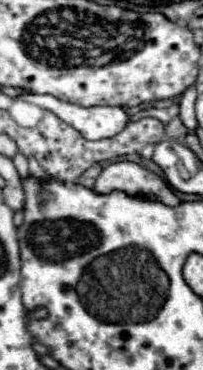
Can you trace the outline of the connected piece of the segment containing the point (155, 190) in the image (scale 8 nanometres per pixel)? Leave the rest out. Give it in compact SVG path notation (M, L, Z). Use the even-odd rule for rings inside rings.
M115 162L103 168L97 176L93 192L109 194L121 190L129 196L145 196L147 200L157 200L167 206L179 206L181 200L175 196L171 186L157 174L149 172L135 162Z

